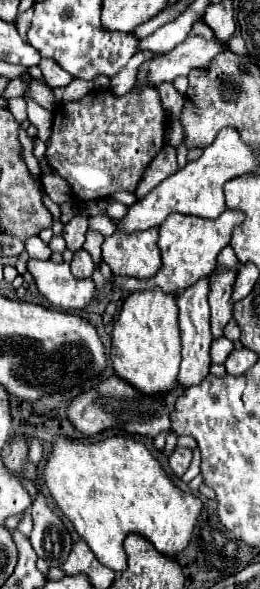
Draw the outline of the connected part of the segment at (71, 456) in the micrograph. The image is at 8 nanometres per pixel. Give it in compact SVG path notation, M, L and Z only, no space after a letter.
M58 436L44 470L44 482L52 492L56 506L72 520L76 532L96 554L98 562L106 568L112 568L114 572L126 570L126 552L122 542L128 534L138 534L152 542L160 554L176 558L182 550L188 548L194 526L202 512L202 500L198 496L176 488L158 460L150 456L148 448L124 436L110 436L102 442L82 442Z

